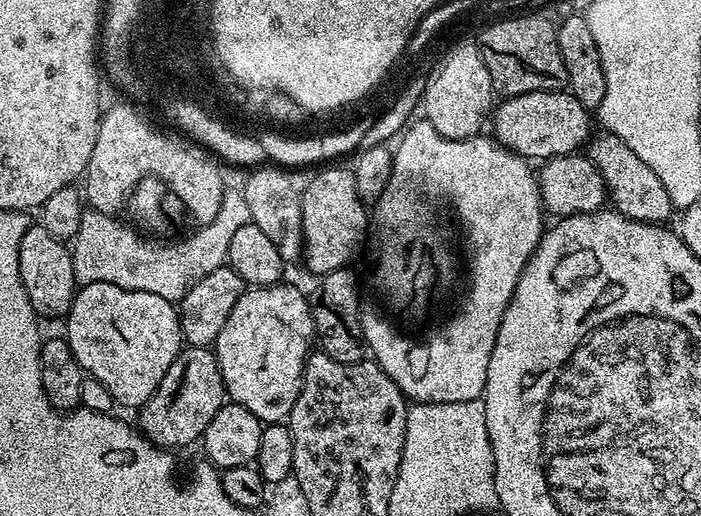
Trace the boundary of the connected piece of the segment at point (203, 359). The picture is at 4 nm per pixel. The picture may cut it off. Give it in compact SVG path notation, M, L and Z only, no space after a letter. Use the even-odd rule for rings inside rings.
M181 347L174 362L170 362L170 370L158 382L158 390L139 409L138 427L153 444L169 450L184 448L203 437L206 426L210 426L210 418L218 414L218 410L226 402L226 393L220 367L216 361L216 353L211 347Z

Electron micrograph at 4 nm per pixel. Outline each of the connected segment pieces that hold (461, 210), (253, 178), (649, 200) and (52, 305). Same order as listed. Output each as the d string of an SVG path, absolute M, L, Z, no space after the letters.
M423 118L409 123L406 131L399 137L400 145L395 145L392 153L390 182L382 198L374 205L374 240L376 236L376 265L372 268L372 293L367 293L362 304L360 321L364 331L364 343L371 359L392 379L394 386L409 401L417 404L453 404L470 402L483 397L486 386L486 369L490 366L490 354L494 354L494 338L498 338L498 326L506 306L518 286L518 278L536 252L538 242L544 237L546 209L540 203L540 182L533 165L525 157L501 148L488 134L477 134L465 140L451 140L440 136Z
M261 166L253 169L244 186L240 188L241 195L246 198L246 204L250 209L251 223L258 226L270 242L278 249L279 257L284 263L292 264L303 253L302 206L299 187L287 177L283 169L276 166Z
M604 130L593 135L586 145L586 155L593 166L602 174L606 185L610 204L615 211L622 213L631 220L647 220L650 224L664 224L674 215L674 209L670 202L670 194L666 194L666 186L658 179L658 174L622 142L622 138L615 136L613 132Z
M40 222L33 223L22 234L22 246L18 250L18 270L22 278L22 286L26 290L26 298L30 298L30 306L37 317L67 317L72 299L78 291L76 284L76 268L72 265L72 256L68 253L68 244L46 230Z

